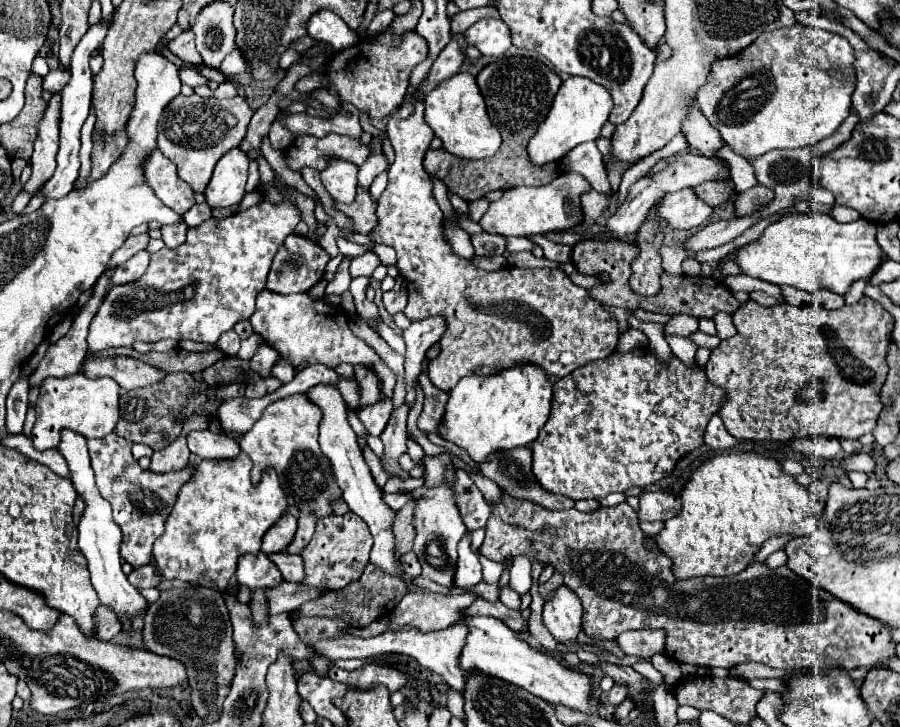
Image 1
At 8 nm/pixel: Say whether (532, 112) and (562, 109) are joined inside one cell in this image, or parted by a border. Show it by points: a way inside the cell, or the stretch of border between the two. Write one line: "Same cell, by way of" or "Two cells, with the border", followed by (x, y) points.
Two cells, with the border (528, 140), (535, 134), (539, 124), (547, 116), (548, 111), (551, 109), (553, 98), (555, 98), (555, 94), (559, 91), (562, 82)

